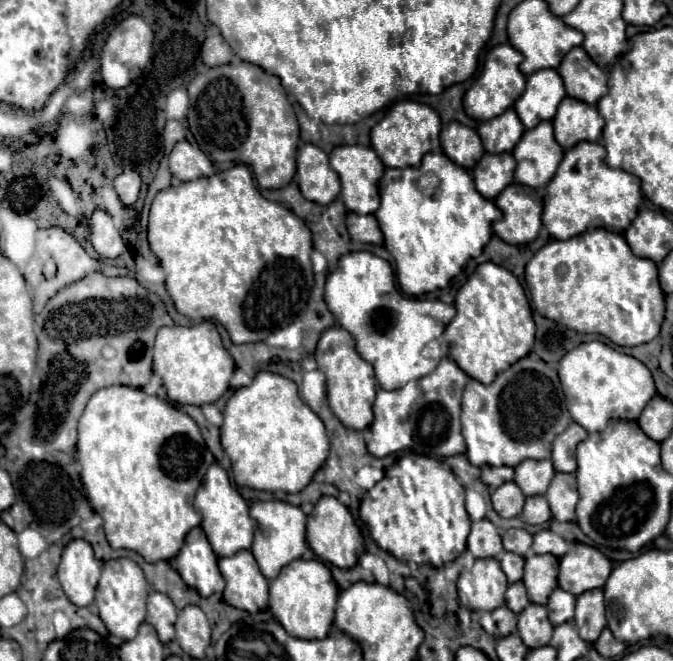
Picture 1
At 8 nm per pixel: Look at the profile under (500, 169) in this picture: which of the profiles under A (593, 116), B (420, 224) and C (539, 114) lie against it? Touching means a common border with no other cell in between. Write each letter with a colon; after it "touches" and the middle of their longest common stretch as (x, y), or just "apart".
A: apart
B: touches (478, 190)
C: apart

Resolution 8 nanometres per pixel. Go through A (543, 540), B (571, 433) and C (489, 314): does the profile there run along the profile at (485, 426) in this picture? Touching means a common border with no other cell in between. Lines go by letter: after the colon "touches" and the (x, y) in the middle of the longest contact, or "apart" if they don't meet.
A: apart
B: touches (555, 439)
C: touches (498, 374)

